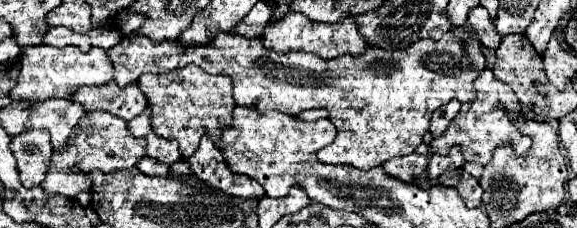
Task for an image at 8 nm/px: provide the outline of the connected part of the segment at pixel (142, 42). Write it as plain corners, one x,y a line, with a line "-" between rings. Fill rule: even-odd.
449,31
439,41
435,39
419,39
407,49
395,49
387,51
381,47
367,47
367,51
359,57
353,55
341,55
339,59
321,59
319,55
311,55
305,51
289,51
289,53
275,53
273,49
267,49
263,41
247,39
241,35
231,33
219,33
215,39
211,39
211,45
183,45
177,41
155,41
147,35
129,35
123,37
119,45
107,49
107,55
113,61
115,77
113,81
121,87
125,87
131,81
137,81
143,73
169,73
173,69
185,67
189,63
201,67
207,73
227,73
233,79
233,99
241,107
255,109
257,113
269,113
269,111
281,111
287,115
297,115
305,109
327,109
331,123
337,127
337,137
331,145
321,149
317,153
321,163
331,165
353,165
357,169
371,169
395,155
407,155
413,153
415,147
423,141
423,135
429,129
431,113
439,107
449,103
451,99
457,99
461,103
467,103
475,99
473,81
479,77
477,71
471,69
467,63
467,57
463,55
461,39

